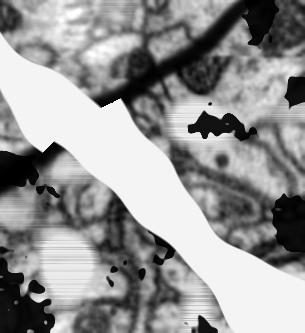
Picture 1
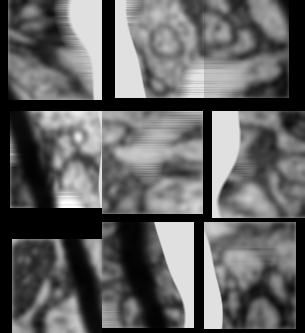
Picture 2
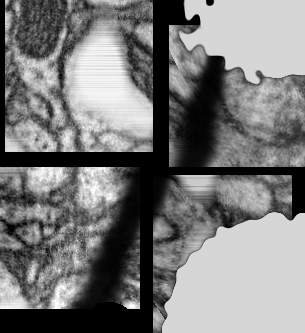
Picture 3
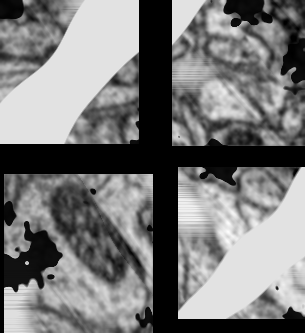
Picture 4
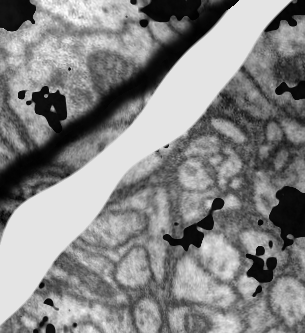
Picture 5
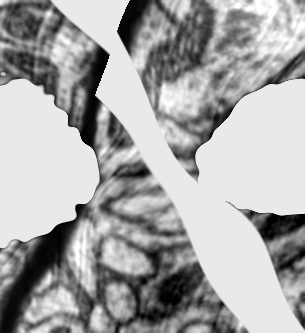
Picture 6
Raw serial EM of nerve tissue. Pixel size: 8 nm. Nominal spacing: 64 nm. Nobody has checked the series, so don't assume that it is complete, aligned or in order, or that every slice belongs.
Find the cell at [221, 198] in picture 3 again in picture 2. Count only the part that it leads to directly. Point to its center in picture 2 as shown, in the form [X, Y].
[297, 169]

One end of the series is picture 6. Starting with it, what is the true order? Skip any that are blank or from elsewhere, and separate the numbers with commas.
6, 5, 1, 4, 2, 3

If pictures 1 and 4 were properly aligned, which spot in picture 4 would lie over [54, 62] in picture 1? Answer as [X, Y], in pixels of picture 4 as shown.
[249, 197]

